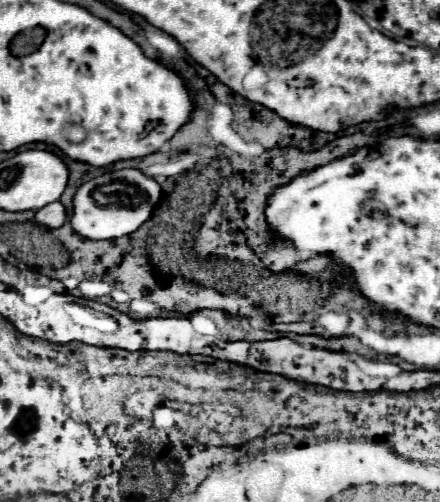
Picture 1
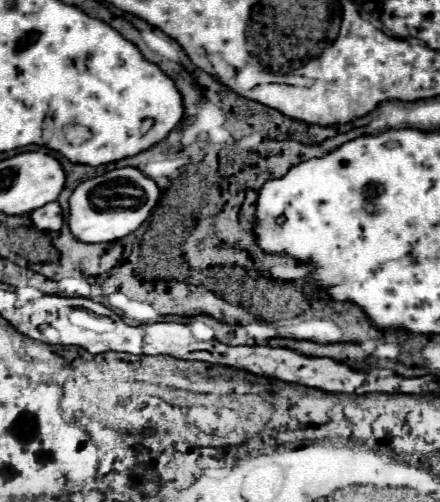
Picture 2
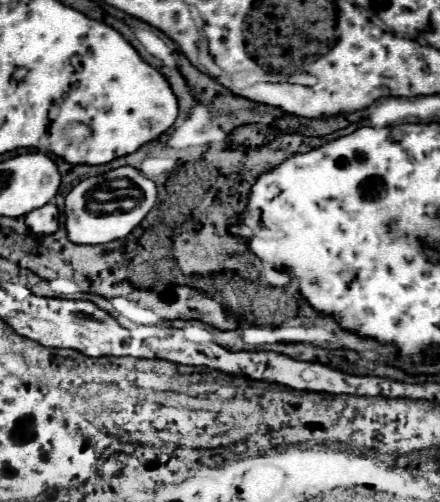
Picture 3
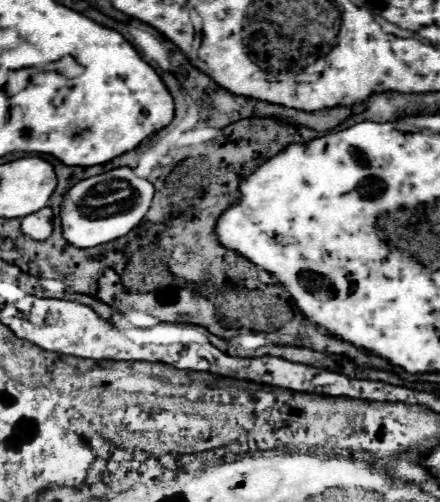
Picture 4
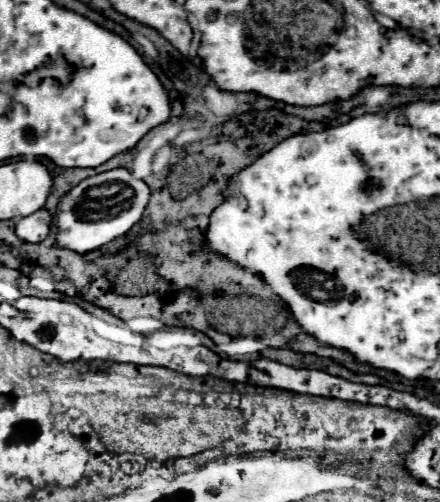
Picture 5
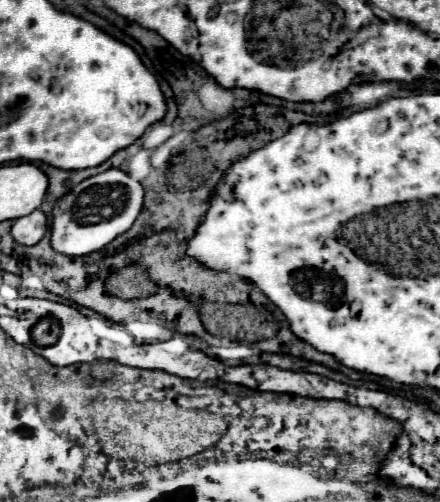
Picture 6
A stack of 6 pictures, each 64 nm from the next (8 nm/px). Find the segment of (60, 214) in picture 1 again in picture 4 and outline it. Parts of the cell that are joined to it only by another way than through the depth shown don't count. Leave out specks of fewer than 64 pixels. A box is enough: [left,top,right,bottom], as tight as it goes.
[22,206,52,240]

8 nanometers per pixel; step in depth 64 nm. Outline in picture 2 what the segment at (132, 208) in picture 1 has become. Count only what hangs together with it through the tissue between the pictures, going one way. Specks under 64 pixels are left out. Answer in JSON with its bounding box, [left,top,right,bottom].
[70,168,160,242]

